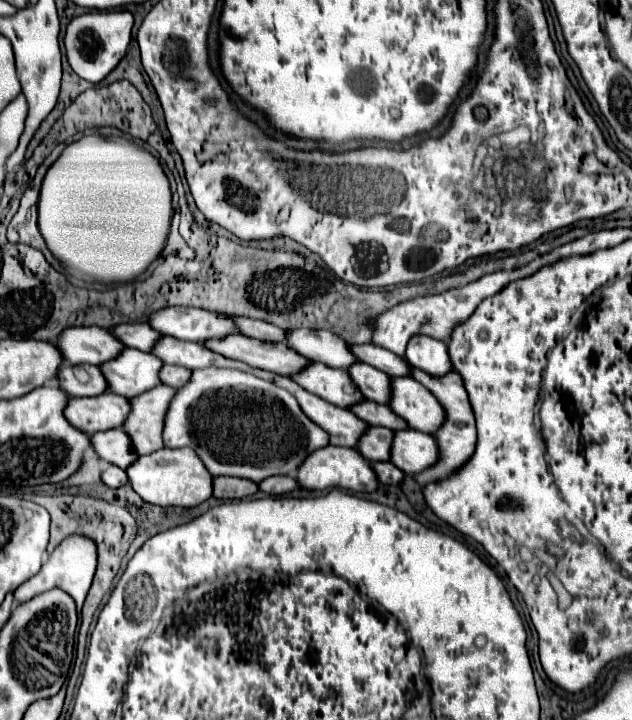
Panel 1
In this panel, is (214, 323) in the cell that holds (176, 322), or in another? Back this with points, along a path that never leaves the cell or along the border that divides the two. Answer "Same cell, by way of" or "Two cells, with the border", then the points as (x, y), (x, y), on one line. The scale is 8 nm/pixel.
Same cell, by way of (192, 334), (207, 317)

